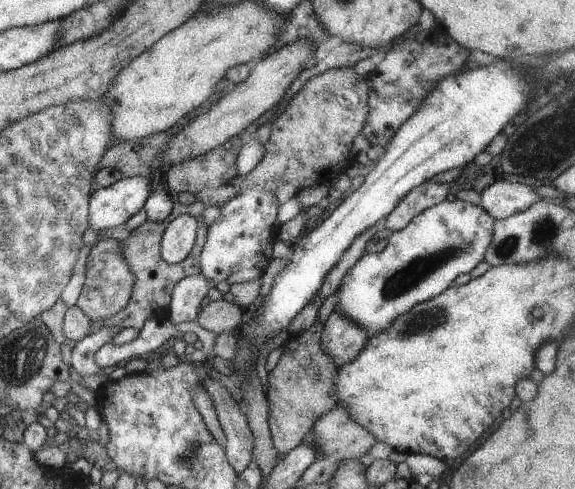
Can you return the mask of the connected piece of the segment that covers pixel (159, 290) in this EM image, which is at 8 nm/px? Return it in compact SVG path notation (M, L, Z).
M201 201L193 202L193 204L175 203L173 208L172 218L175 216L181 216L181 214L190 214L197 218L199 226L196 234L196 241L193 250L189 252L189 256L178 263L168 263L163 260L161 252L161 236L165 232L167 226L169 226L168 220L163 221L150 221L140 224L136 229L133 229L131 236L126 240L121 241L121 254L127 262L127 266L131 268L133 276L135 276L135 282L133 283L133 292L131 298L127 303L127 306L117 312L115 316L111 318L103 318L103 320L94 320L91 324L91 333L97 332L103 326L107 328L127 328L132 326L141 330L143 325L149 318L157 318L165 320L168 318L169 305L172 299L173 289L175 285L186 276L199 274L201 272L201 264L199 257L207 240L208 226L206 220L203 218L203 212L205 212L205 204Z

